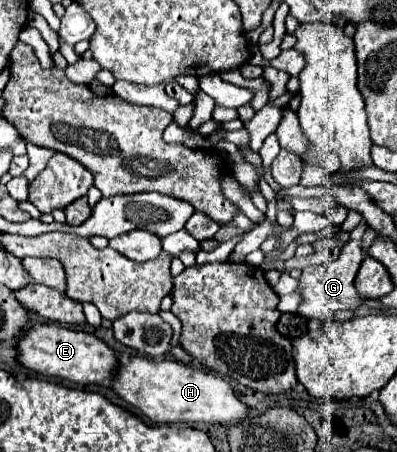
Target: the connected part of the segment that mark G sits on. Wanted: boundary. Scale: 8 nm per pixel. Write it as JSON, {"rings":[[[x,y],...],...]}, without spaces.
{"rings":[[[360,221],[360,225],[356,225],[350,231],[350,241],[342,247],[336,261],[322,263],[322,265],[310,265],[302,270],[297,288],[304,295],[304,303],[298,309],[298,313],[302,317],[320,319],[322,323],[328,323],[328,317],[332,313],[336,313],[340,309],[356,309],[362,303],[362,297],[358,295],[358,291],[354,287],[354,277],[356,277],[356,271],[360,269],[360,261],[364,259],[362,249],[360,249],[364,231],[366,231],[366,221]]]}

